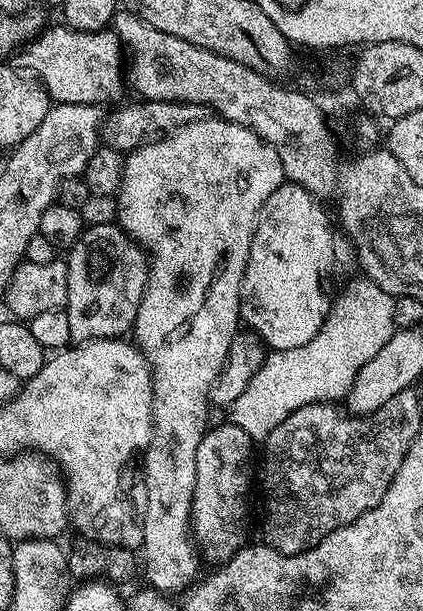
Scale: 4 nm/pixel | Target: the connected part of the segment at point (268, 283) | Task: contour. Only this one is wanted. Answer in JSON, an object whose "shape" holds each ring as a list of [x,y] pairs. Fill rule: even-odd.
{"shape":[[[285,182],[277,190],[273,190],[273,194],[269,194],[269,198],[265,202],[267,212],[264,216],[259,217],[259,225],[255,227],[255,237],[251,243],[251,253],[249,254],[249,262],[247,263],[247,272],[243,276],[244,290],[239,294],[239,314],[242,323],[246,325],[252,332],[259,335],[260,340],[268,349],[280,352],[281,350],[293,350],[297,346],[305,346],[305,342],[312,340],[314,336],[321,330],[321,326],[325,322],[327,312],[330,311],[332,301],[323,293],[323,275],[327,272],[327,267],[331,264],[331,259],[335,256],[335,236],[331,233],[331,220],[327,217],[327,212],[318,204],[316,197],[309,189],[303,188],[294,182]]]}

